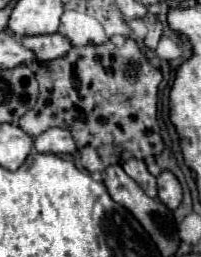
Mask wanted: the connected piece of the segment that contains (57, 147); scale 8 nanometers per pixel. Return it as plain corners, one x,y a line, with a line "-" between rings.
49,129
35,137
35,151
37,153
53,153
53,155
75,155
77,145
73,135
67,129

